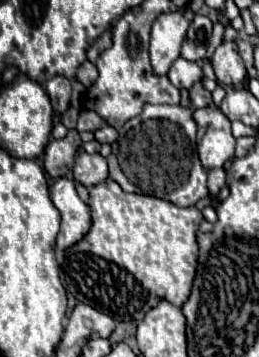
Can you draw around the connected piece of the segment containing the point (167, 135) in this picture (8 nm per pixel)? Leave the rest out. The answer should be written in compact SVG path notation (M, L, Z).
M200 82L190 88L190 94L190 108L150 104L144 106L140 116L120 128L120 138L112 144L112 154L108 156L108 168L110 178L116 180L124 192L156 196L176 206L194 206L200 198L208 196L206 170L196 152L196 122L192 120L192 110L208 106L212 96Z

